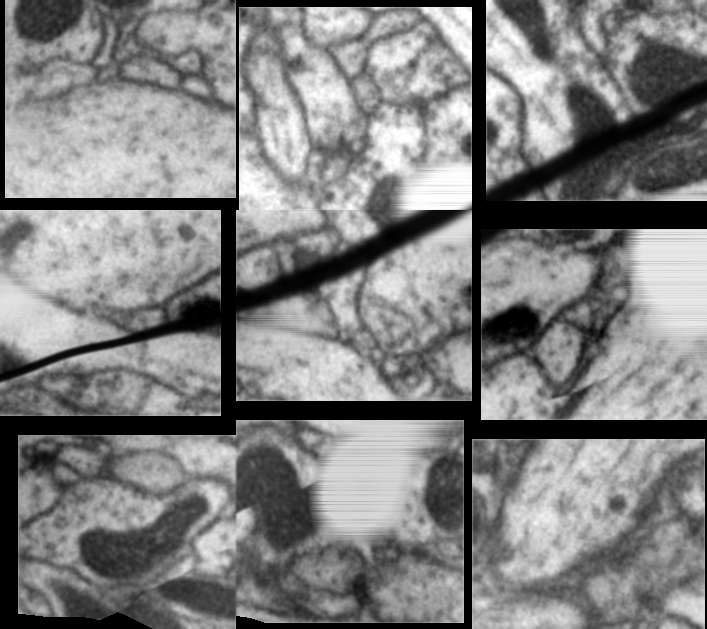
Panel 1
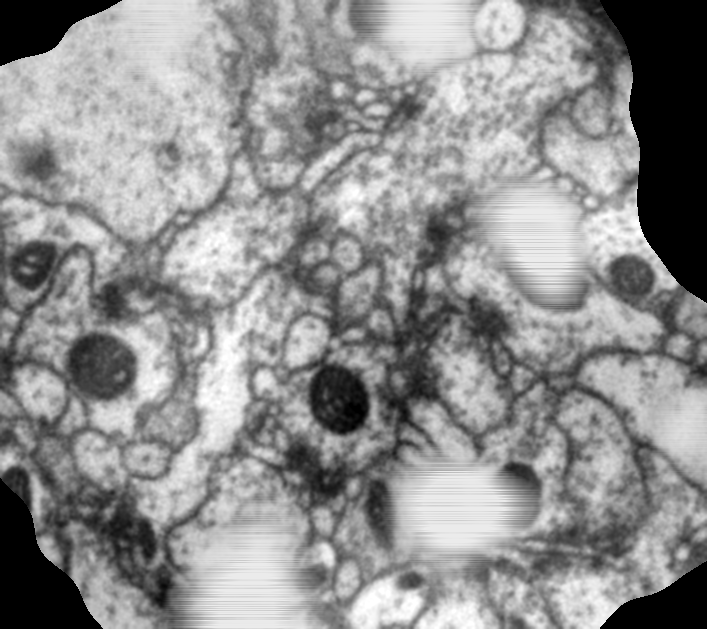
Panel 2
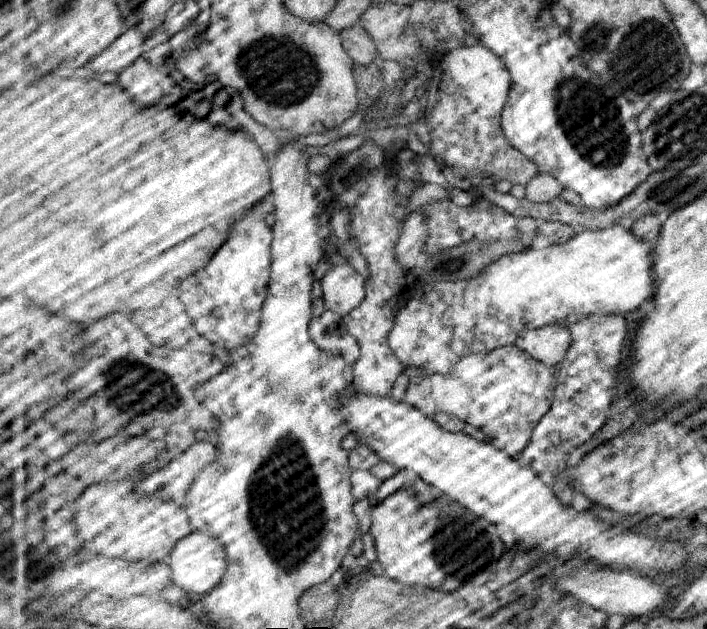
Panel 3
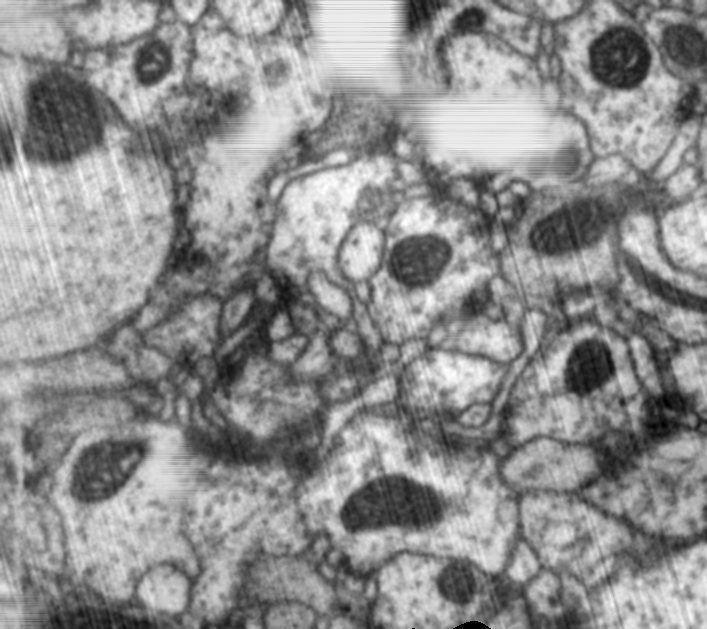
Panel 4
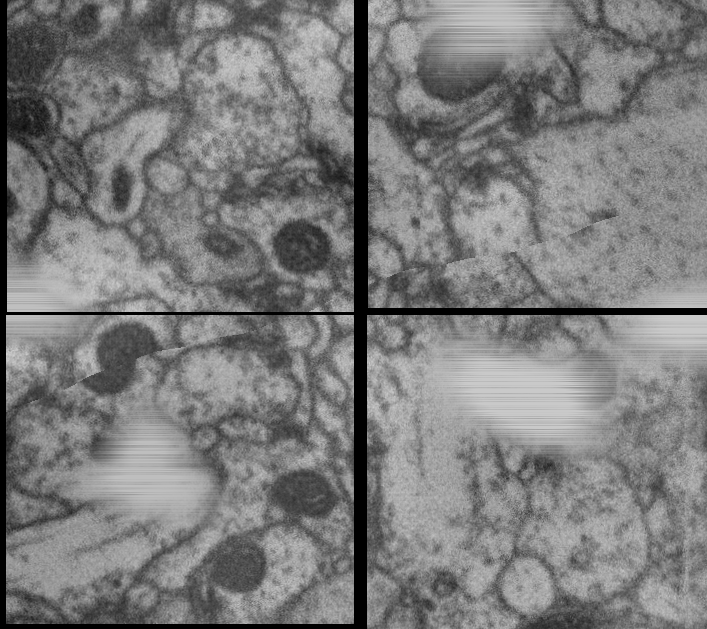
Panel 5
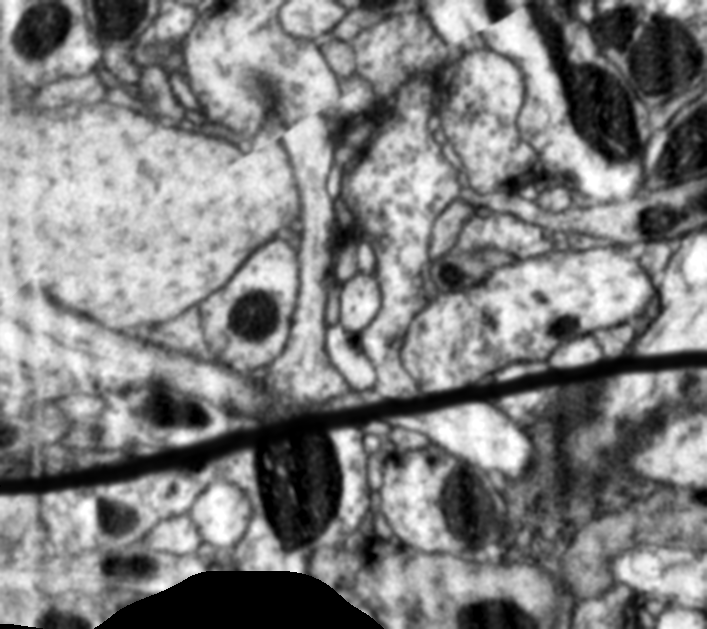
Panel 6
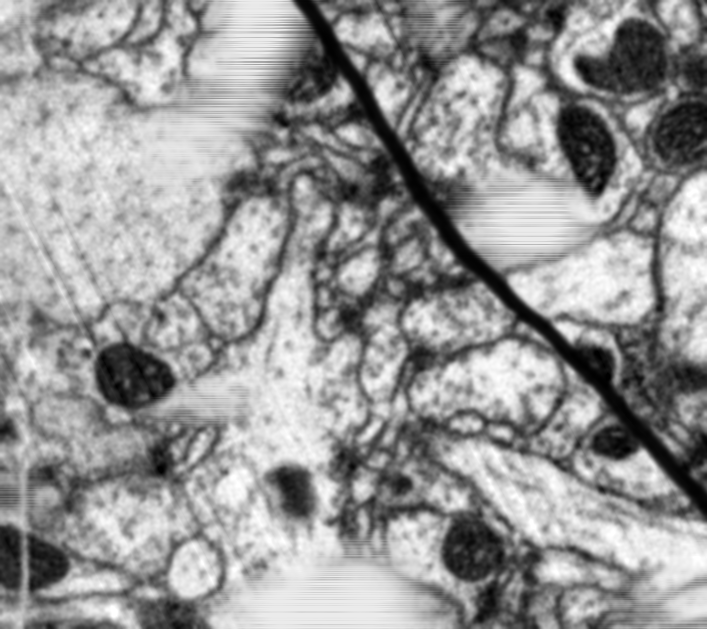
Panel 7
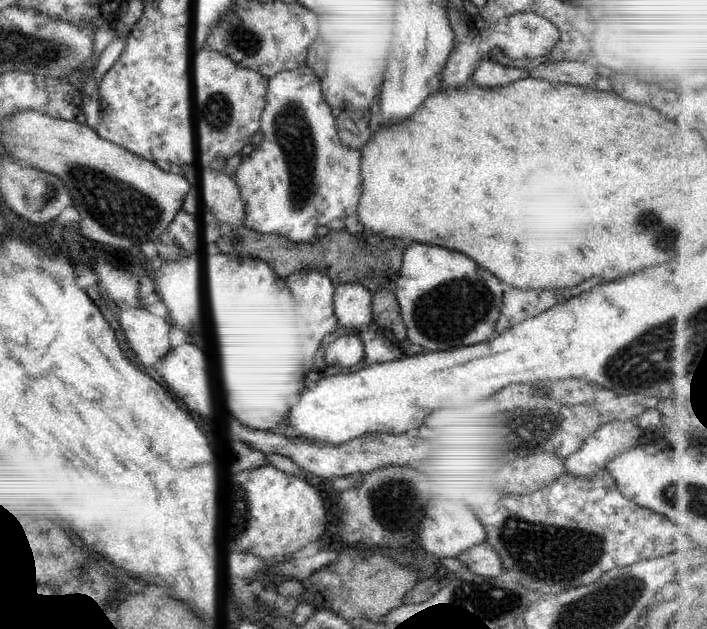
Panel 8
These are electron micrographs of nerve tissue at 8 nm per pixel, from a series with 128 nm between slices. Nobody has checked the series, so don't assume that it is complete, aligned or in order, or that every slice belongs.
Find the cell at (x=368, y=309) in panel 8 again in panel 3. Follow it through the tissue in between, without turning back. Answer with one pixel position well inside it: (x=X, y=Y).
(x=344, y=287)

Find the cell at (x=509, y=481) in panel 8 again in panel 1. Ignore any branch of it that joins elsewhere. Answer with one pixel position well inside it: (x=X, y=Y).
(x=156, y=473)

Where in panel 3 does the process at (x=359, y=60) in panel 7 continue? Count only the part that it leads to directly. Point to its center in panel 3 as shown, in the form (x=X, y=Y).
(x=358, y=42)

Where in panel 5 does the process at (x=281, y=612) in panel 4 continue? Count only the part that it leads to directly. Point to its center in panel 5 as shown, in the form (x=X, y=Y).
(x=401, y=625)

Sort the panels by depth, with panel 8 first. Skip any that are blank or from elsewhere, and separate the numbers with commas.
8, 1, 6, 3, 7, 5, 2, 4

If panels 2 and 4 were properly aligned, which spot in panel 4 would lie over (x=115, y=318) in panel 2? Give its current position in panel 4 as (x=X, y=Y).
(x=240, y=106)

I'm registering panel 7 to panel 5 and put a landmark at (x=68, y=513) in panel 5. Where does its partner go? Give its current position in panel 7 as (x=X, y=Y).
(x=648, y=501)

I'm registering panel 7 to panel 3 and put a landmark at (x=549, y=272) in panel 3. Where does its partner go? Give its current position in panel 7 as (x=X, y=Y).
(x=533, y=284)

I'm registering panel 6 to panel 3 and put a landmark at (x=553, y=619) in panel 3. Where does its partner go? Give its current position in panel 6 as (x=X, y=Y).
(x=566, y=595)

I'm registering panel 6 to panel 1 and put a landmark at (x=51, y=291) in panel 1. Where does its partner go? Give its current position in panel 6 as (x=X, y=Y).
(x=94, y=295)

